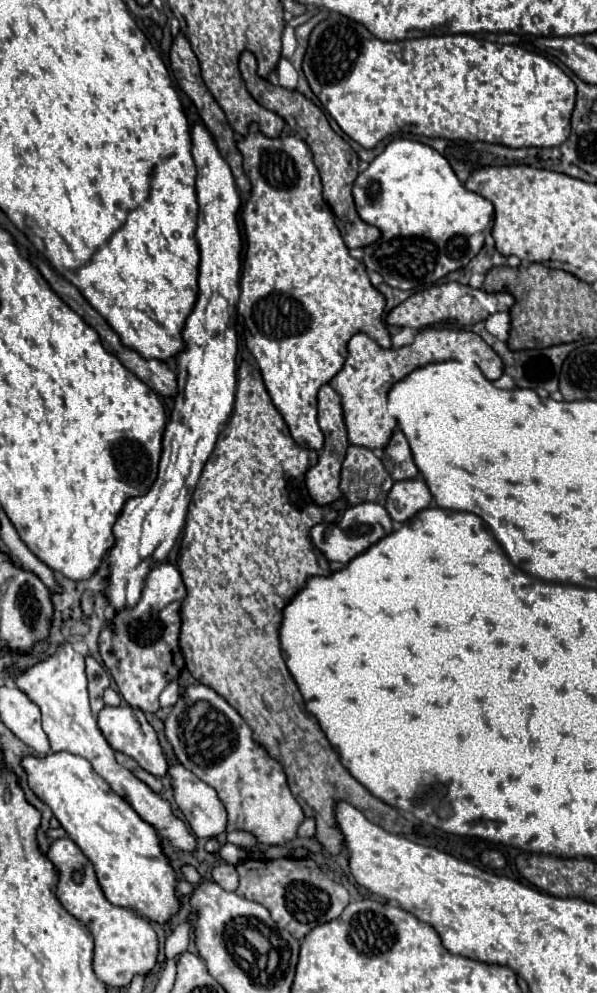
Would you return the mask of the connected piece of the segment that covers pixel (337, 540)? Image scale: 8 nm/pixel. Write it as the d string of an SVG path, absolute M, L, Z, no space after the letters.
M361 503L361 505L349 507L343 513L343 517L335 523L315 525L311 529L311 539L313 539L313 545L317 549L321 549L329 561L337 561L337 563L347 565L351 559L355 559L355 555L361 555L363 551L367 551L367 547L375 545L379 539L387 537L391 531L393 531L393 521L387 515L387 509L383 505Z

